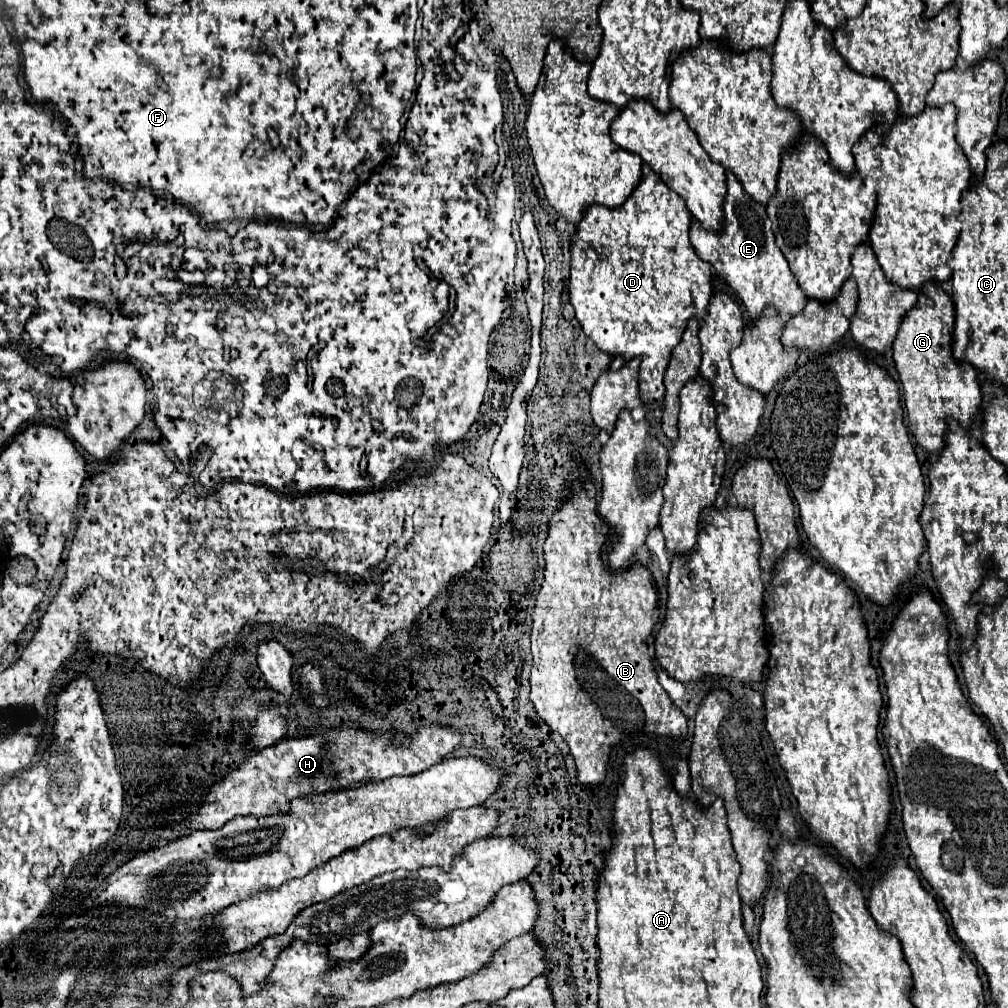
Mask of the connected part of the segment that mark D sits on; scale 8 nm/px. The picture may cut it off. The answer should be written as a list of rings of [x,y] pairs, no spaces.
[[[642,166],[642,180],[638,184],[638,188],[628,196],[628,200],[616,208],[604,208],[604,206],[590,206],[586,212],[584,212],[584,218],[582,222],[578,224],[578,232],[576,236],[572,238],[572,270],[570,270],[570,304],[574,306],[576,310],[576,318],[578,322],[582,324],[584,328],[584,334],[588,338],[594,340],[596,348],[602,350],[602,352],[608,352],[610,356],[616,356],[616,358],[622,358],[622,360],[630,360],[630,358],[642,358],[640,360],[640,398],[642,398],[642,404],[644,406],[654,406],[654,408],[662,408],[662,400],[664,400],[664,372],[666,372],[666,366],[668,366],[668,360],[670,360],[670,354],[672,350],[676,348],[676,344],[682,340],[682,332],[684,332],[684,326],[690,318],[704,318],[708,314],[708,304],[710,304],[710,298],[714,296],[714,288],[712,288],[712,270],[710,270],[710,264],[700,260],[696,250],[692,248],[690,244],[690,224],[692,224],[692,214],[690,210],[686,208],[684,200],[672,192],[662,180],[660,176],[650,168],[650,166]]]

